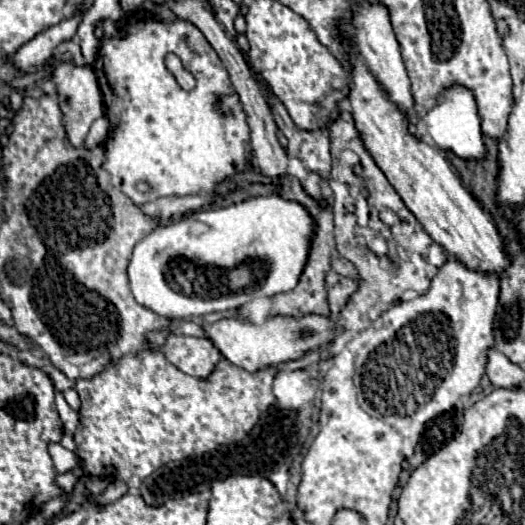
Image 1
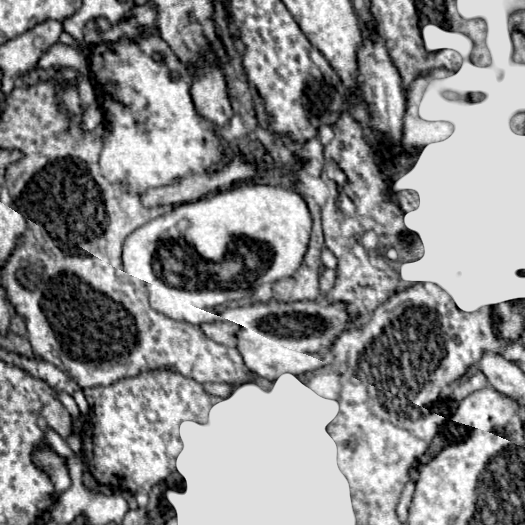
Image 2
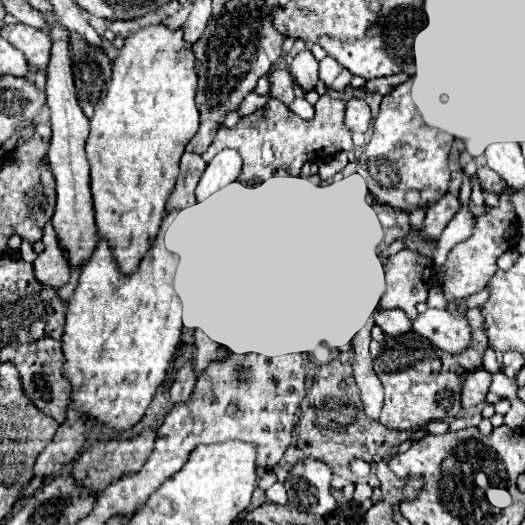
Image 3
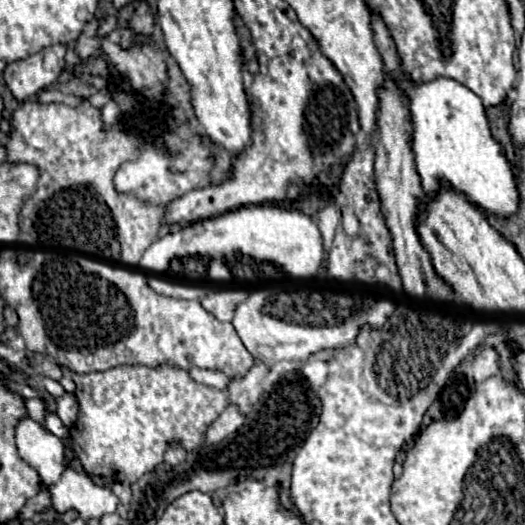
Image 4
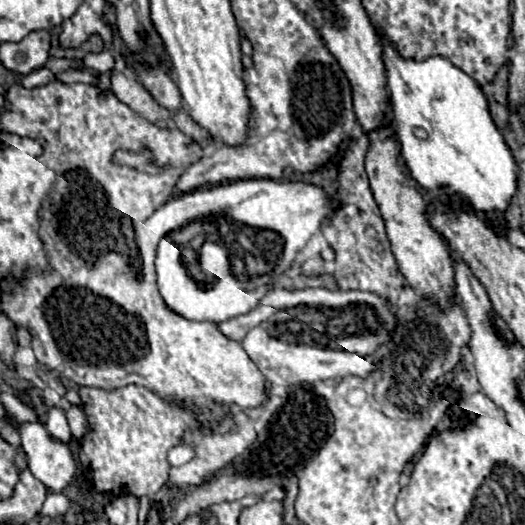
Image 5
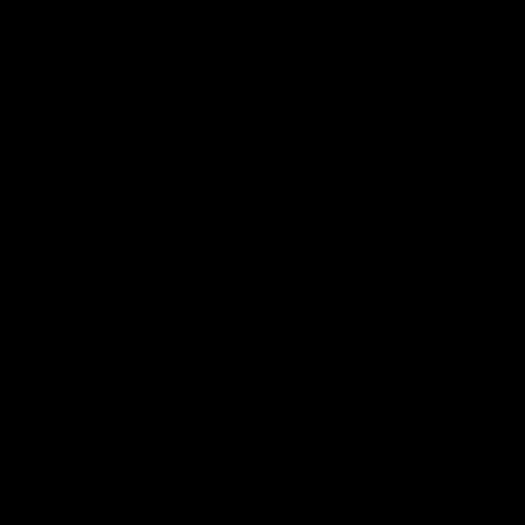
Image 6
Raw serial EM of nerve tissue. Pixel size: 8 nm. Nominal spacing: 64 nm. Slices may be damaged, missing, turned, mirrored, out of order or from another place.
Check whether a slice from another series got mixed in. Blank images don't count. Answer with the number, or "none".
3

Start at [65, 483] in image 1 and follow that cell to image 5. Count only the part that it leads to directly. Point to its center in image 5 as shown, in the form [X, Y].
[51, 463]

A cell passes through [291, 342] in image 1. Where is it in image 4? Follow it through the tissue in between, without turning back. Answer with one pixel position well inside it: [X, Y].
[286, 320]

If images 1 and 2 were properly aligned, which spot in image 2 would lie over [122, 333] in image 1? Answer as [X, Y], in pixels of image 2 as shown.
[134, 338]

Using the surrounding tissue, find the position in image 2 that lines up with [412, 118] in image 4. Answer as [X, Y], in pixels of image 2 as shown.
[402, 101]

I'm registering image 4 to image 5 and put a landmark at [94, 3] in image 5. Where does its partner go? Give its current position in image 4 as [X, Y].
[103, 18]

